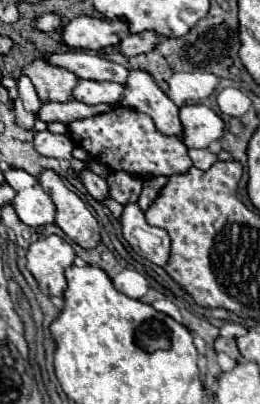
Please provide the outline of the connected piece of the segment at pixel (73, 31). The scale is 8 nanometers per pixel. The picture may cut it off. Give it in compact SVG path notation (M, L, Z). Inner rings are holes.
M79 16L63 28L61 40L73 50L101 50L107 46L117 46L127 34L125 22Z

